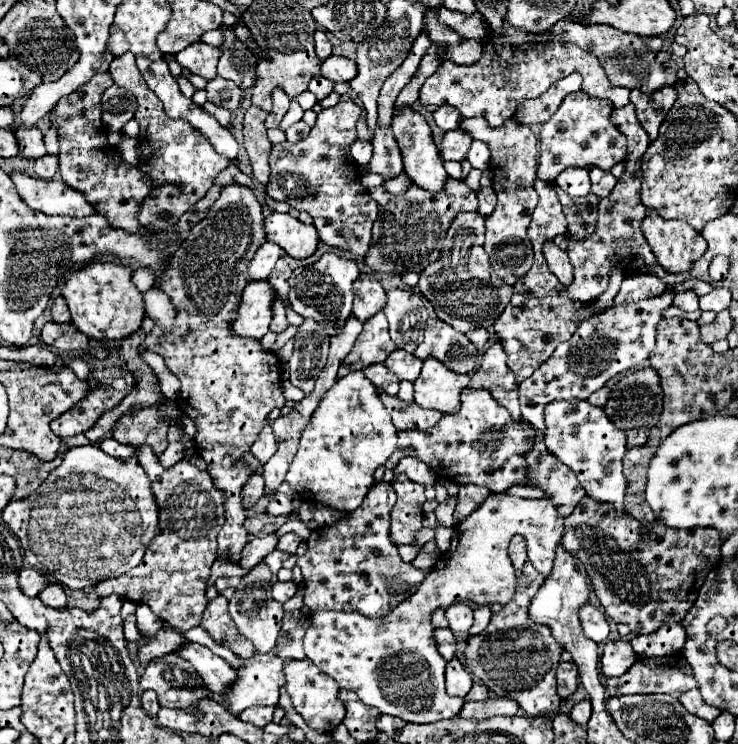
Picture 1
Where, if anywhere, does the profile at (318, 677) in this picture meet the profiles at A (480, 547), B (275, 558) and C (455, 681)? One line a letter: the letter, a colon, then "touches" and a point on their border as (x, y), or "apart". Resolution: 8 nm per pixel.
A: touches (323, 671)
B: apart
C: apart

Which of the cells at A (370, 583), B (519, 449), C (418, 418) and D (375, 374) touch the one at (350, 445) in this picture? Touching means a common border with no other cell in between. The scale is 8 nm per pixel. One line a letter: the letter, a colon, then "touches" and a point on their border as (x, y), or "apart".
A: touches (363, 499)
B: touches (394, 448)
C: touches (387, 410)
D: touches (369, 380)

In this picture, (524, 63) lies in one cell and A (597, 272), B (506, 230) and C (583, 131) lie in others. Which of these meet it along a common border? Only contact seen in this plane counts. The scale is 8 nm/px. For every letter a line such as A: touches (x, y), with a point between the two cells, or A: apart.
A: touches (622, 106)
B: touches (487, 121)
C: touches (598, 98)

